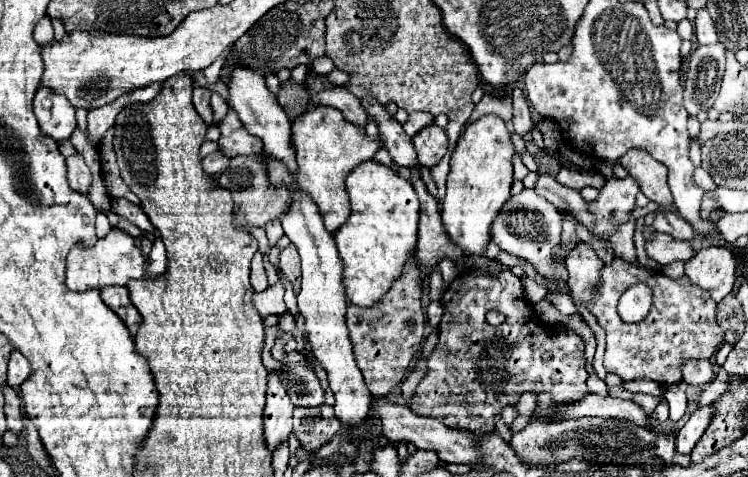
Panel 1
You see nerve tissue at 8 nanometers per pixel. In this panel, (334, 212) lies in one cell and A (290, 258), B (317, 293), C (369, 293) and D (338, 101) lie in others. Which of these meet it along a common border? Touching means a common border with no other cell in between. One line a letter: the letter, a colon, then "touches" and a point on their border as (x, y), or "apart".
A: apart
B: touches (316, 207)
C: touches (348, 194)
D: touches (342, 115)

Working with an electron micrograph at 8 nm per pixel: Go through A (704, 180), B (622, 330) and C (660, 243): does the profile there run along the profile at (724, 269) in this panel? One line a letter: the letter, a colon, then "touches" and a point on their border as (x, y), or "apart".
A: apart
B: touches (701, 288)
C: touches (690, 256)

